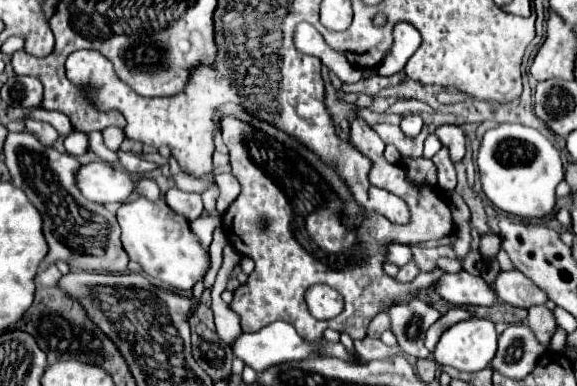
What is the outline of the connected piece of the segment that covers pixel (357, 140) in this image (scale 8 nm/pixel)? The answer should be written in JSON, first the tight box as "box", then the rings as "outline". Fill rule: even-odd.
{"box":[219,116,457,342],"outline":[[[223,116],[219,120],[219,128],[231,154],[233,176],[241,184],[241,194],[223,214],[223,232],[241,256],[249,256],[255,262],[255,270],[249,274],[247,282],[233,292],[233,302],[229,304],[231,310],[239,314],[243,332],[257,332],[275,320],[283,320],[293,324],[299,336],[309,342],[319,340],[325,328],[347,332],[353,340],[361,340],[367,336],[367,326],[375,314],[391,304],[409,300],[413,292],[421,290],[423,294],[444,274],[440,268],[434,267],[428,273],[420,273],[411,284],[397,284],[383,272],[385,248],[389,244],[441,240],[443,236],[455,234],[457,224],[441,190],[437,192],[435,186],[409,182],[401,164],[385,160],[385,144],[365,124],[365,120],[353,120],[351,144],[371,160],[369,182],[401,196],[409,204],[411,224],[407,226],[395,226],[389,220],[367,212],[365,220],[355,230],[347,228],[341,220],[341,198],[331,190],[327,180],[305,162],[303,156],[265,132],[257,132],[235,116]],[[261,220],[267,220],[265,228],[261,226]],[[313,284],[333,286],[345,298],[345,310],[333,320],[313,318],[303,300],[305,290]],[[351,316],[355,316],[355,322],[349,322]]]}

